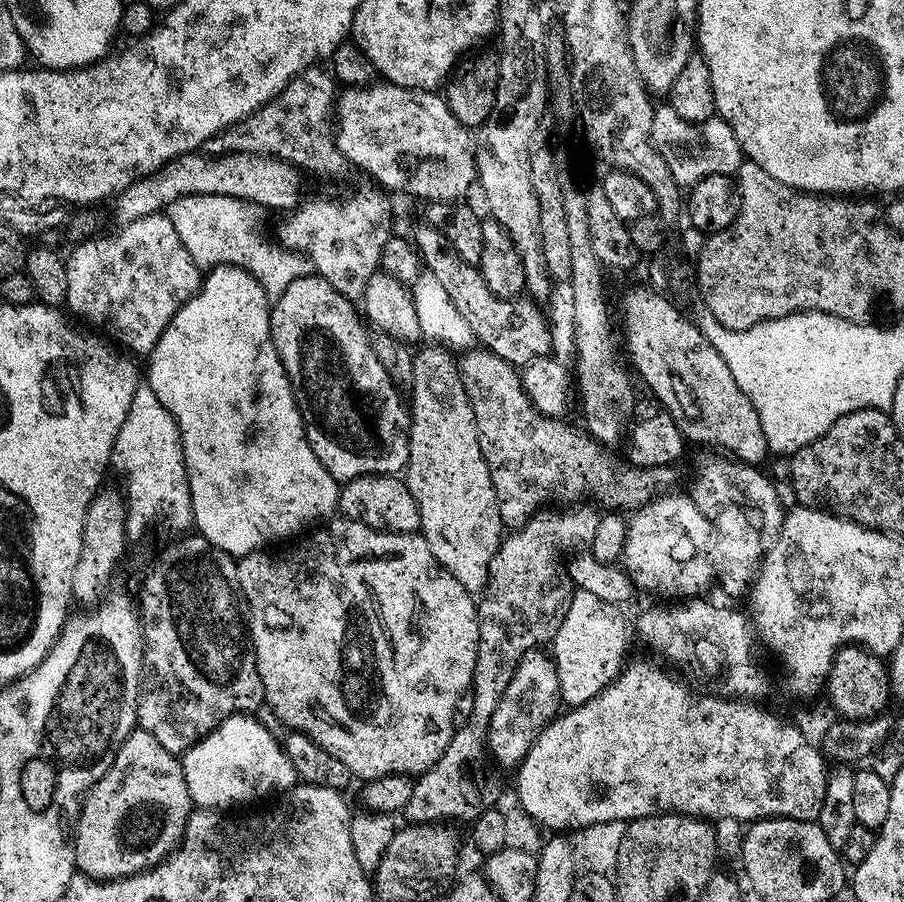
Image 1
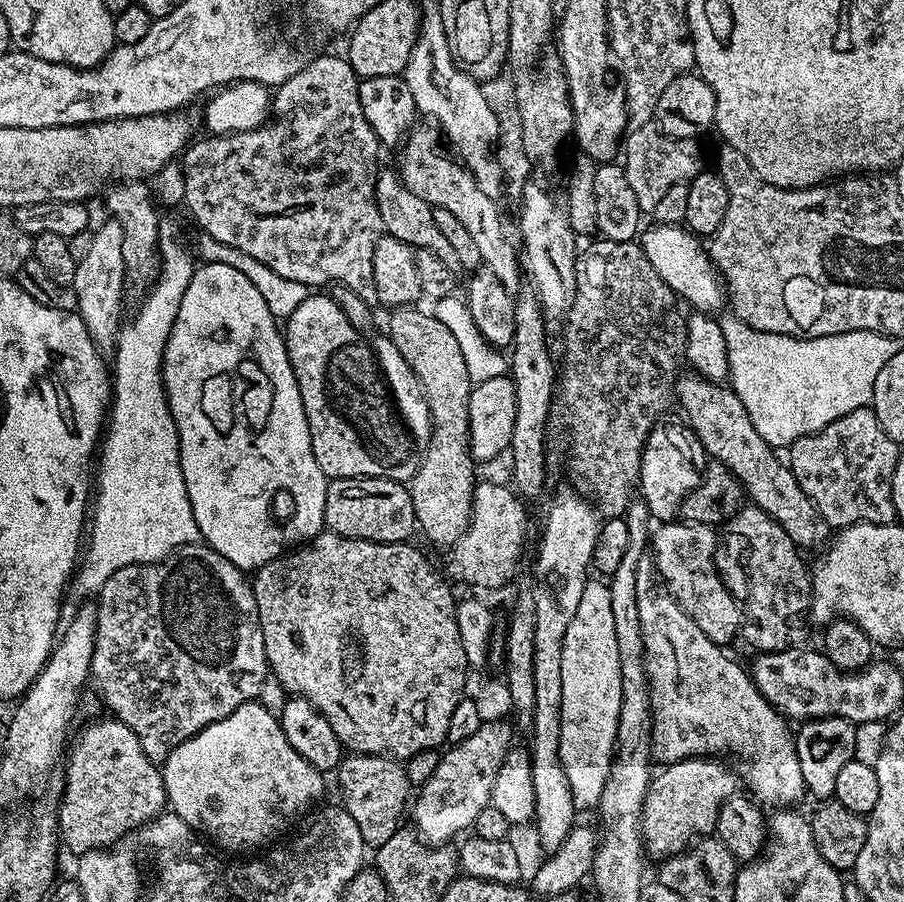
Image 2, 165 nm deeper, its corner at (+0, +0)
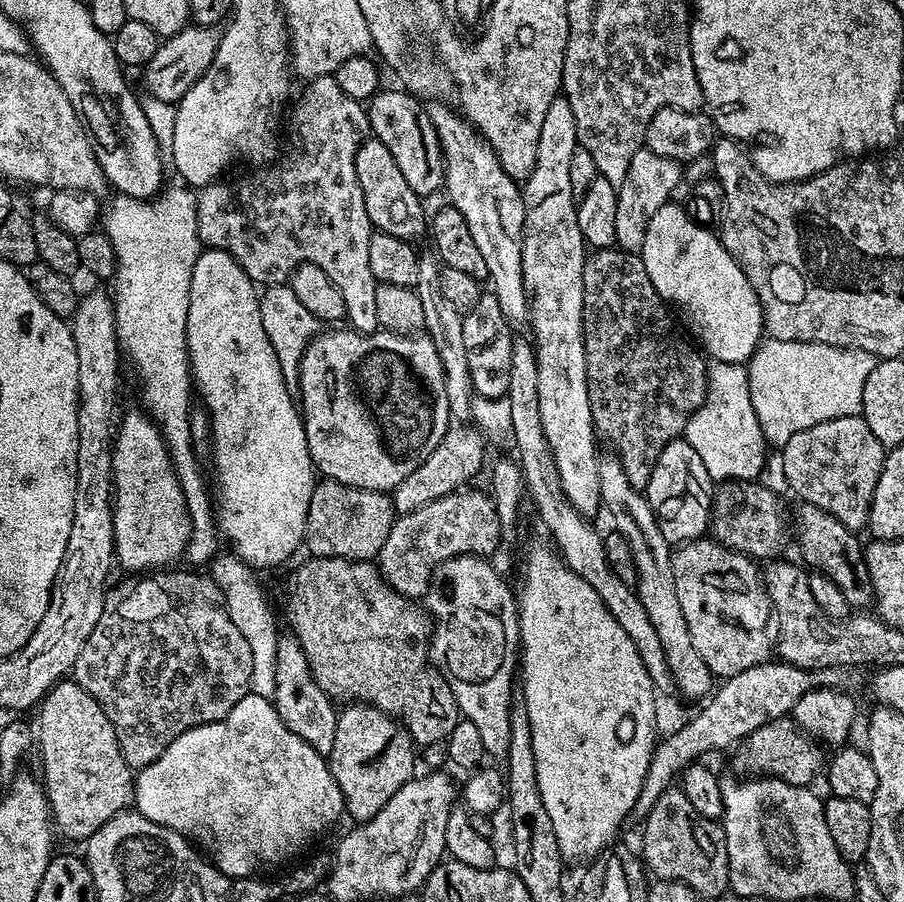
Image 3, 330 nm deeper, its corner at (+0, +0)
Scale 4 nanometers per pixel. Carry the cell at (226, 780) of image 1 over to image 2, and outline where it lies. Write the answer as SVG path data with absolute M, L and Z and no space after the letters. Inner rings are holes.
M259 702L238 706L238 710L226 718L179 744L164 761L162 771L168 804L174 815L182 818L182 822L195 828L209 841L216 840L215 847L225 848L220 850L228 854L244 854L247 848L263 849L281 835L279 832L291 820L298 819L300 815L303 817L324 792L325 777L314 770L314 766L310 766L306 758L302 758L302 754L290 746L290 742L286 742L279 719L271 716Z

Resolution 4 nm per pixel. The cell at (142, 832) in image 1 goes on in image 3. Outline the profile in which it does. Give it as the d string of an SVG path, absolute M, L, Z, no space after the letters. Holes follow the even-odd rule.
M65 678L53 684L39 705L38 711L40 711L38 748L40 744L40 756L44 759L42 787L48 798L51 819L59 835L61 832L72 840L87 842L95 832L102 830L102 826L106 826L106 822L120 815L133 803L133 769L128 767L126 758L122 756L120 743L110 718L106 718L99 702L81 684L76 683L75 679Z

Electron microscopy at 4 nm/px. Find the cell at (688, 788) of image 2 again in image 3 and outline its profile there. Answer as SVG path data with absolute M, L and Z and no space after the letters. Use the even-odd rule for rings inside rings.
M771 720L754 730L739 745L740 764L748 774L774 774L775 779L793 784L795 788L811 785L816 775L825 767L825 757L820 757L821 745L813 742L800 731L795 720Z

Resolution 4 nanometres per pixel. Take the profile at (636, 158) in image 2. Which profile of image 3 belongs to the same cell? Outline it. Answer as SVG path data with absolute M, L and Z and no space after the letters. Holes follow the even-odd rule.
M642 146L630 158L630 166L626 170L626 178L618 185L618 214L614 220L615 247L626 252L639 253L644 247L646 230L650 218L654 218L656 209L669 199L671 190L681 177L681 165L670 158L662 158L662 154L654 154L647 146Z

